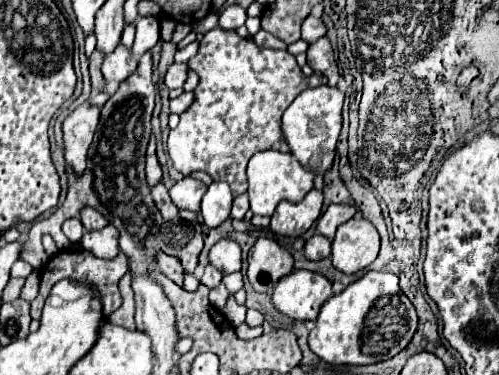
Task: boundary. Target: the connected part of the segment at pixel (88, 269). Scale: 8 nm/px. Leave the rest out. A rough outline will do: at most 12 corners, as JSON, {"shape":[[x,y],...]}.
{"shape":[[58,252],[48,260],[30,303],[40,319],[50,288],[64,278],[100,288],[104,316],[120,304],[128,256],[102,260],[90,252]]}

